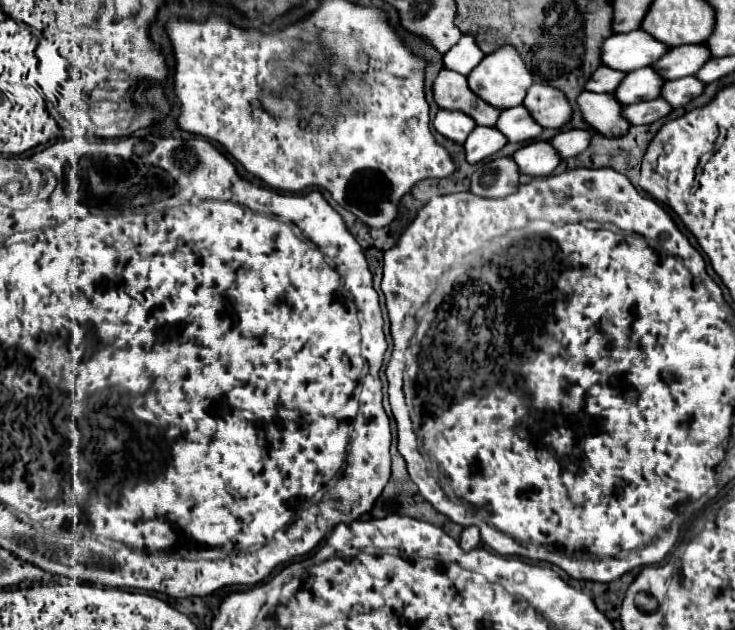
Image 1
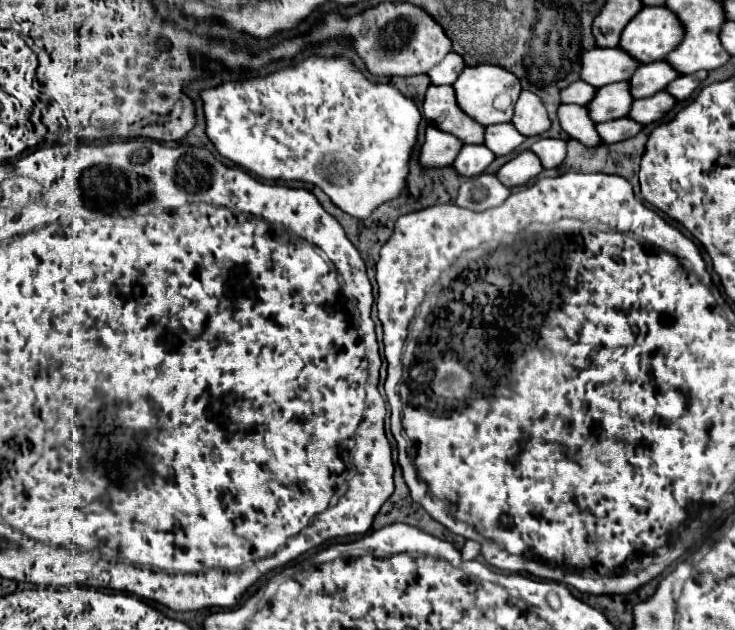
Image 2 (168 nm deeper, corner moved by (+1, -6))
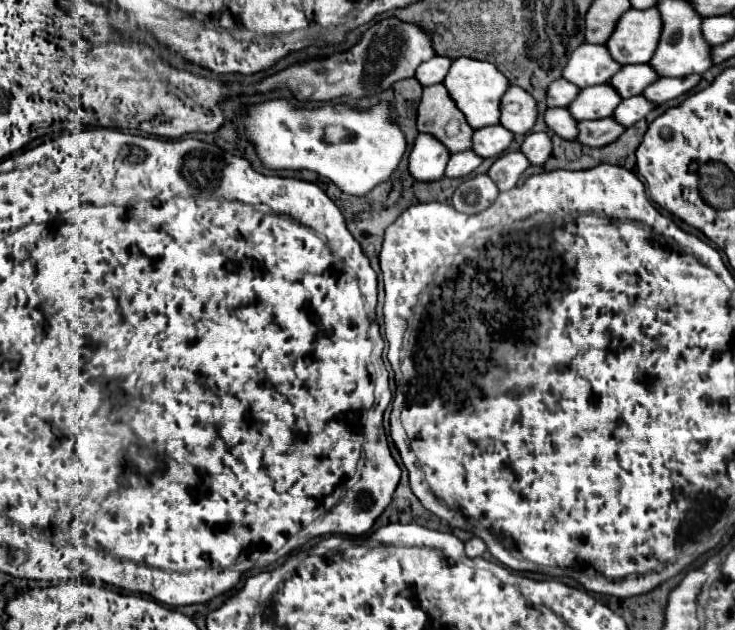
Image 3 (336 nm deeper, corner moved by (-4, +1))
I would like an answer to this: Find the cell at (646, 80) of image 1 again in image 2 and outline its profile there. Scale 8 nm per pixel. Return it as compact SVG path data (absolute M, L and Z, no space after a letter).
M616 82L596 90L596 96L592 104L586 104L586 110L590 118L596 124L600 124L600 122L610 122L610 120L618 120L620 116L626 116L630 112L630 106L632 106L630 84Z

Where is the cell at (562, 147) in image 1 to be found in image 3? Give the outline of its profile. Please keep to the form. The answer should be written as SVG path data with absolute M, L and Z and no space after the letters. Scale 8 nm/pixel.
M529 133L521 145L531 165L543 165L553 153L553 141L547 133Z

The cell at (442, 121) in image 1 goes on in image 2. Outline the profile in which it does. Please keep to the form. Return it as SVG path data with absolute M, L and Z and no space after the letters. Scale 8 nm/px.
M428 126L426 138L420 148L418 162L422 168L446 168L452 166L454 158L460 152L460 140L450 136L448 132L440 132L438 128Z

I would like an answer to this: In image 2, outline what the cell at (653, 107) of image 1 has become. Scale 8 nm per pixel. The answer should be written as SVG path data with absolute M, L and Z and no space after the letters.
M628 116L612 120L612 122L604 122L604 124L596 124L596 132L600 136L600 144L614 144L614 142L622 142L628 140L632 136L636 136L644 126L630 120Z

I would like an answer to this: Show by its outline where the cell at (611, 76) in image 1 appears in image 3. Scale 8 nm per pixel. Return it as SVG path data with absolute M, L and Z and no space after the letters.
M557 79L553 81L553 85L549 85L549 93L547 93L547 105L549 107L569 107L575 97L579 95L579 87L573 85L567 79Z

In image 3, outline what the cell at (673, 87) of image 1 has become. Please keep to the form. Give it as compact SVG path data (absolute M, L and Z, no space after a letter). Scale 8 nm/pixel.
M635 95L635 97L629 97L629 99L623 99L621 105L617 107L617 113L613 113L613 117L625 125L625 127L631 127L635 125L637 121L645 119L647 113L651 113L657 105L653 101L649 101L645 95Z

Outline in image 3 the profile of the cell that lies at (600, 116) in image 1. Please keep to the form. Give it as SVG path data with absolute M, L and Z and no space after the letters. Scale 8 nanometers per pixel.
M551 107L545 113L545 123L559 135L565 139L577 139L579 135L579 127L575 117L571 115L571 111L567 107Z

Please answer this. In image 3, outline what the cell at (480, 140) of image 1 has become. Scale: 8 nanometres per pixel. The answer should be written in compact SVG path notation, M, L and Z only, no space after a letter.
M467 149L467 151L461 151L461 153L453 153L451 159L449 159L449 167L445 169L445 175L451 177L451 179L467 177L481 163L483 163L483 157L479 157L473 149Z

